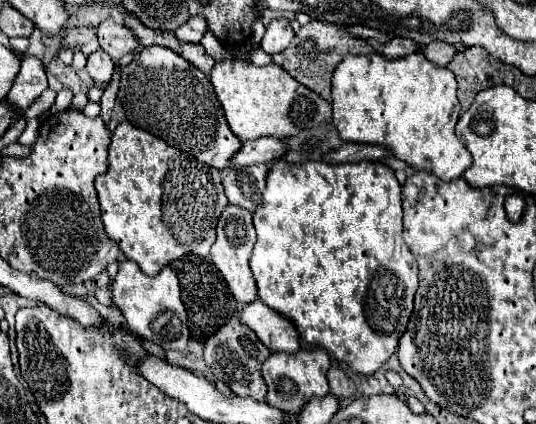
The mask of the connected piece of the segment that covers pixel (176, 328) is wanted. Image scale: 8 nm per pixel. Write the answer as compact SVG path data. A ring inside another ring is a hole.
M133 260L119 262L119 272L113 278L113 304L123 312L129 328L147 340L153 340L163 350L185 350L189 340L187 312L181 302L181 288L177 274L171 266L165 266L157 276L145 276Z

